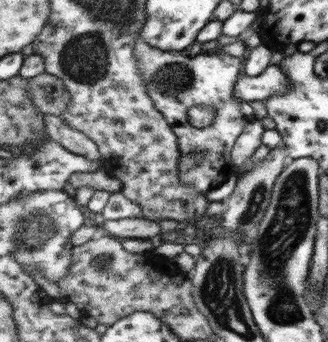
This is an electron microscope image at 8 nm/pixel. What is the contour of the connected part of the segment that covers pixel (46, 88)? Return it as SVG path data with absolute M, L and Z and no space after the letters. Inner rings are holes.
M47 72L29 78L29 95L39 111L50 115L59 116L69 104L69 94L62 84L61 77Z

